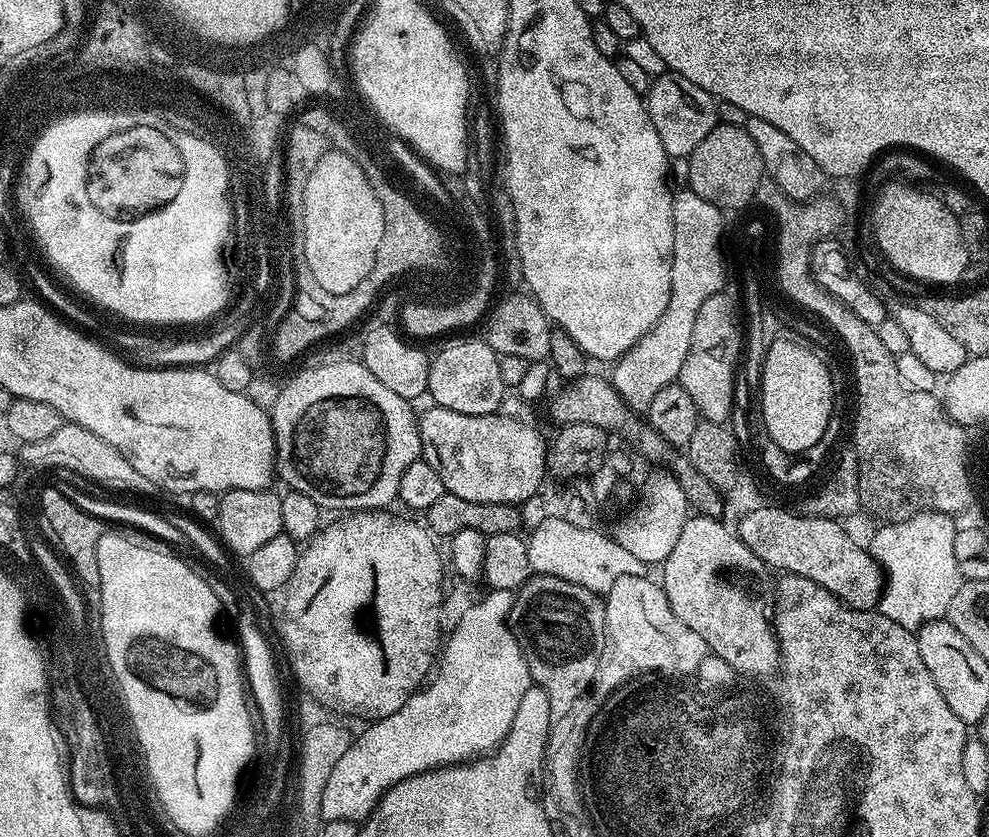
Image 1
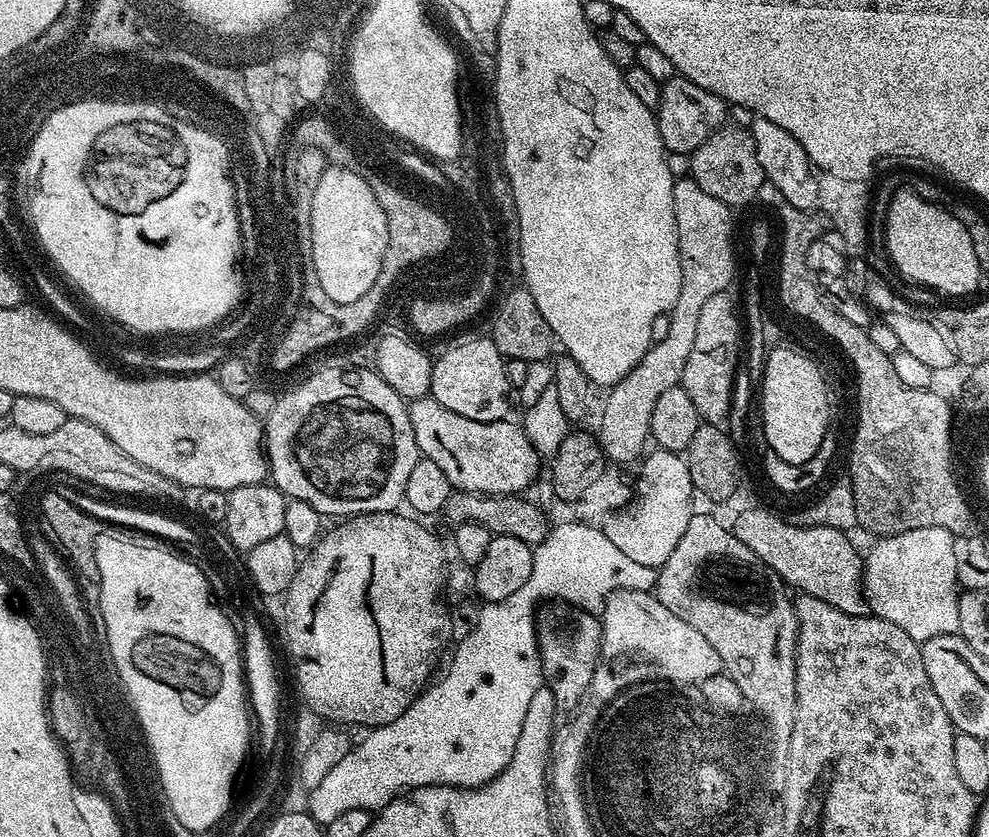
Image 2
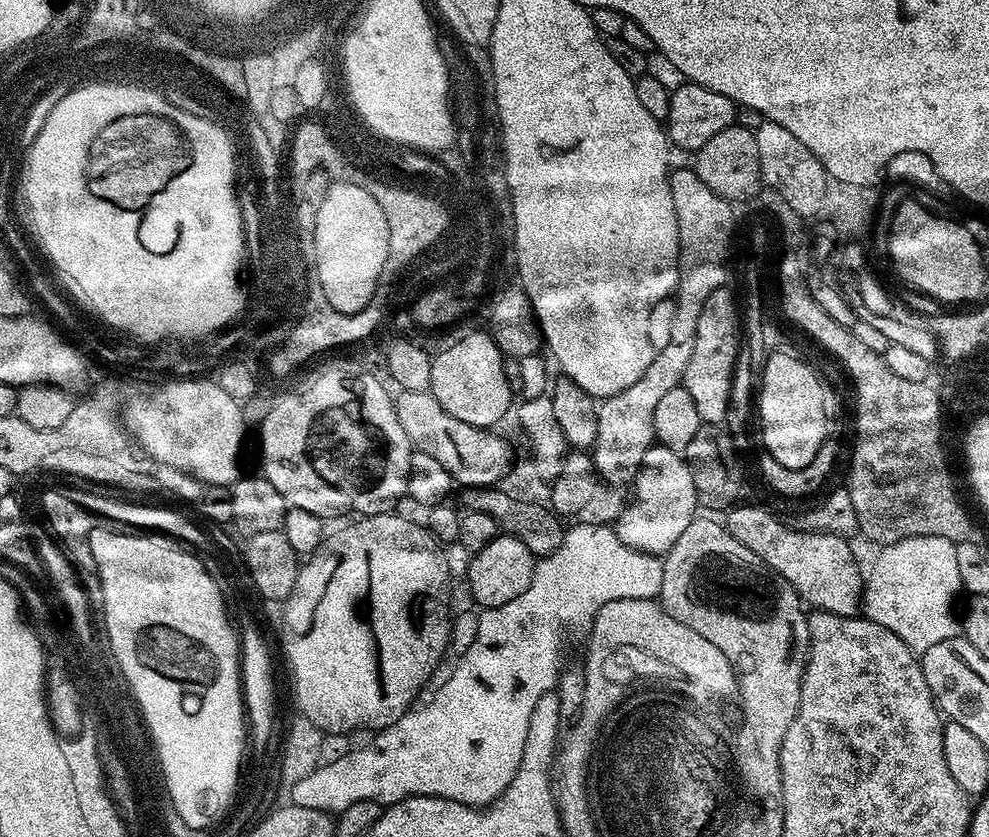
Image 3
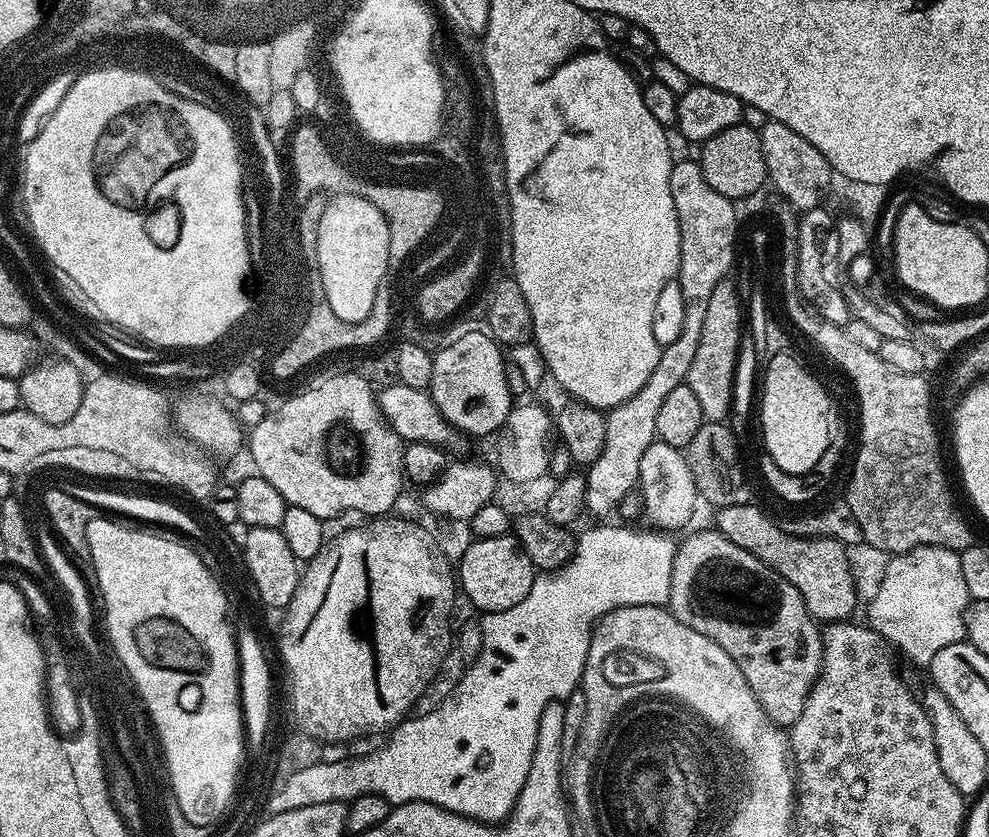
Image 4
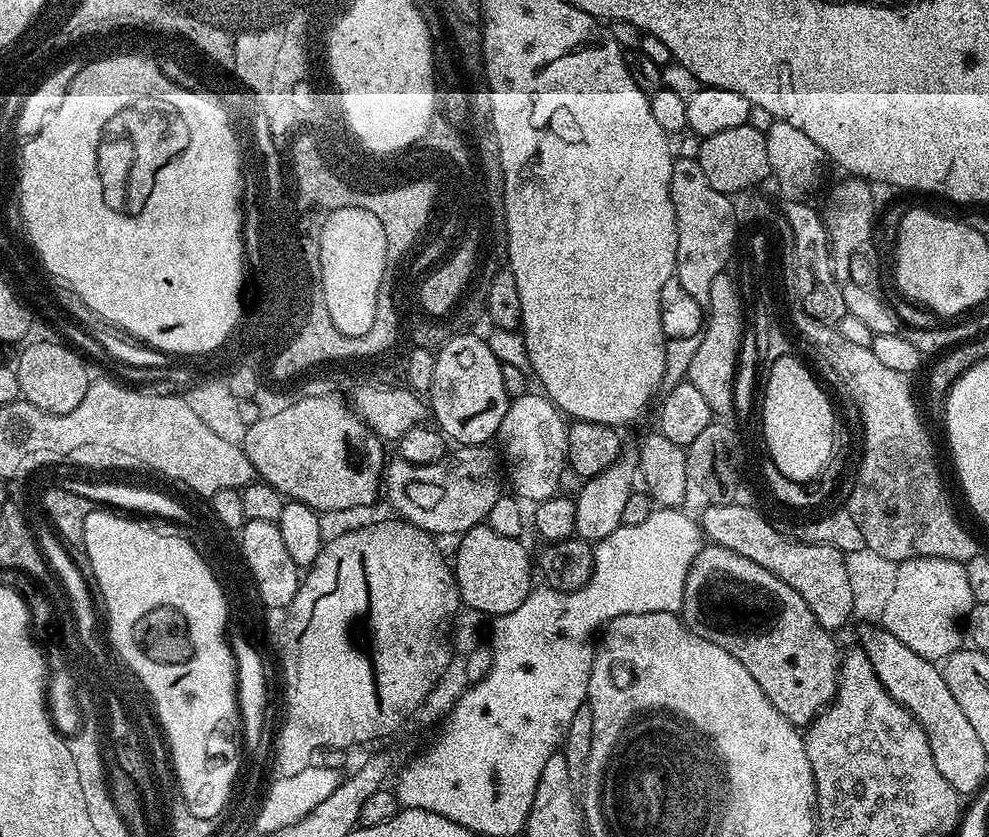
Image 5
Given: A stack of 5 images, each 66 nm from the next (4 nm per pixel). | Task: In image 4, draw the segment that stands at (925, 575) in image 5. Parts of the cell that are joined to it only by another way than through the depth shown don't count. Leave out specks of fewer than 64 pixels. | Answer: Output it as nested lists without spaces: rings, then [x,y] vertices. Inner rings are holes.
[[[916,547],[912,551],[893,555],[889,559],[882,584],[876,596],[867,603],[867,623],[887,643],[894,648],[900,648],[910,661],[926,666],[944,646],[961,643],[967,637],[964,611],[969,603],[970,597],[966,590],[966,582],[963,581],[959,553],[946,547]]]

